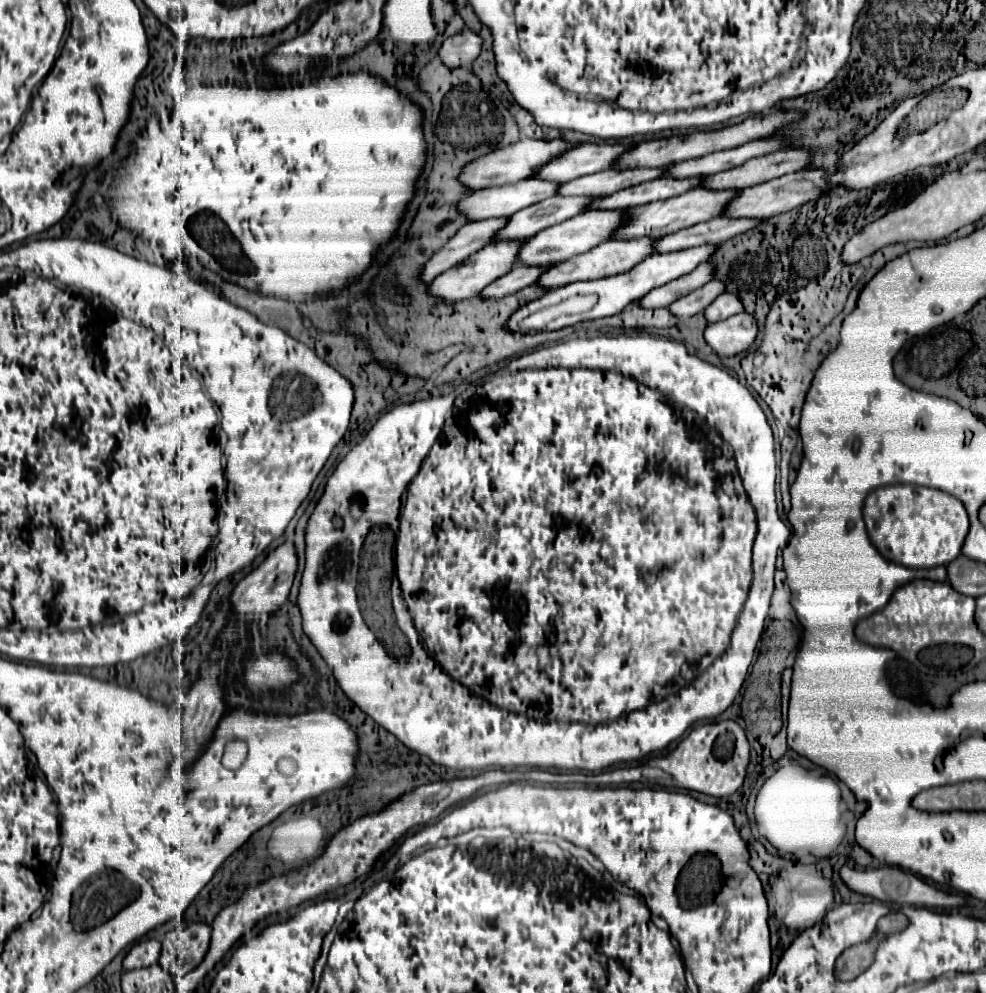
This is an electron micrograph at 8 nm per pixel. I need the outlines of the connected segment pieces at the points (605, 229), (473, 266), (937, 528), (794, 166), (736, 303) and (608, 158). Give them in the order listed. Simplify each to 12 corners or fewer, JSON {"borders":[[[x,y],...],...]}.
{"borders":[[[590,209],[530,237],[522,265],[556,265],[608,241],[626,209]],[[526,239],[486,245],[432,281],[444,301],[482,293]],[[920,485],[874,489],[864,523],[892,563],[954,561],[964,505]],[[786,149],[716,173],[708,189],[746,189],[810,165],[810,149]],[[722,293],[704,309],[708,323],[742,313],[740,297]],[[586,143],[556,157],[536,177],[564,183],[612,169],[634,143]]]}

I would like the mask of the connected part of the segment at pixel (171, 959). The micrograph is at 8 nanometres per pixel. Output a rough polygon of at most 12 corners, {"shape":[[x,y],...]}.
{"shape":[[202,921],[168,931],[158,963],[190,973],[208,951]]}

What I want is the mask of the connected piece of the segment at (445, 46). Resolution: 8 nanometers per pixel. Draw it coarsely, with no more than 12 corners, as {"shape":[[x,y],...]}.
{"shape":[[472,29],[448,37],[438,55],[448,67],[470,67],[482,39]]}

